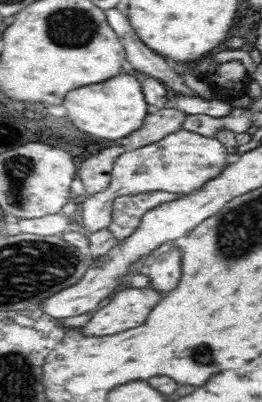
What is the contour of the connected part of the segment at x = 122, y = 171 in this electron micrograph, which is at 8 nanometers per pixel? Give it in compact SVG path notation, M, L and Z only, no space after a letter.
M186 130L168 134L143 148L128 150L118 156L113 164L111 185L104 192L80 202L78 217L83 225L80 229L88 235L109 227L118 197L149 195L153 192L181 196L196 192L207 180L217 176L230 159L224 144L215 137L201 136Z

